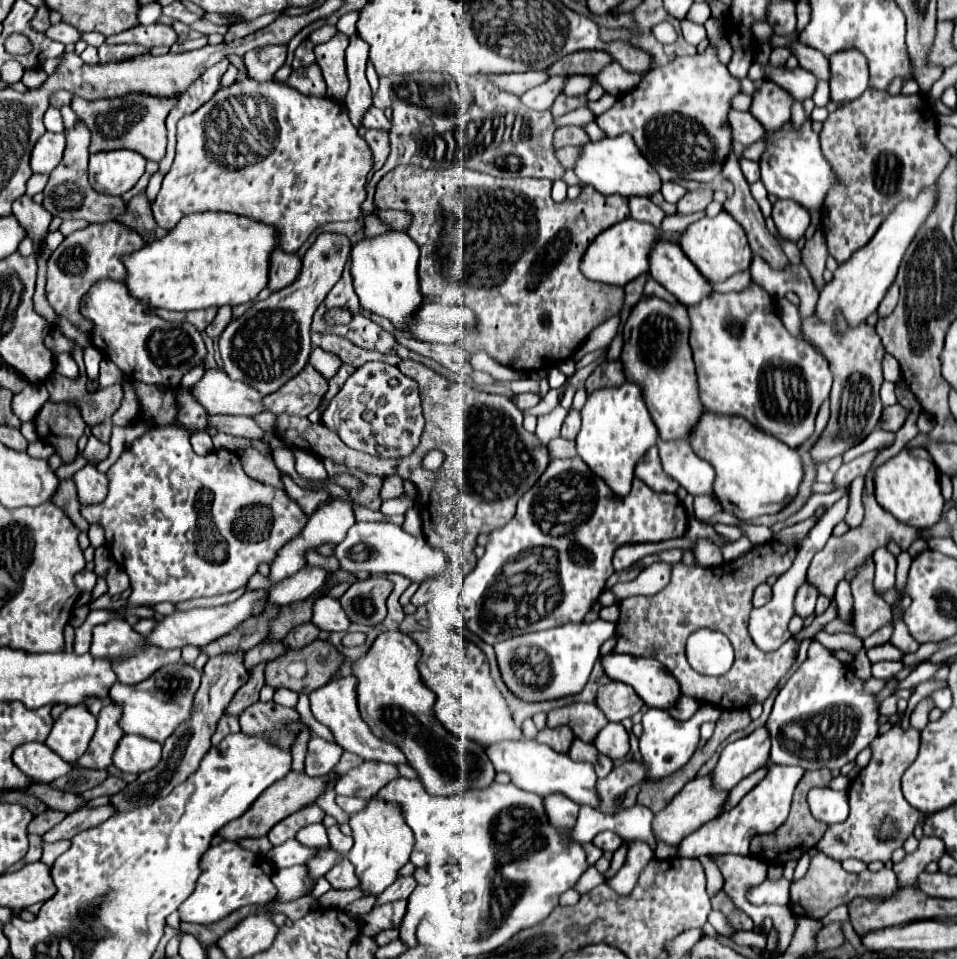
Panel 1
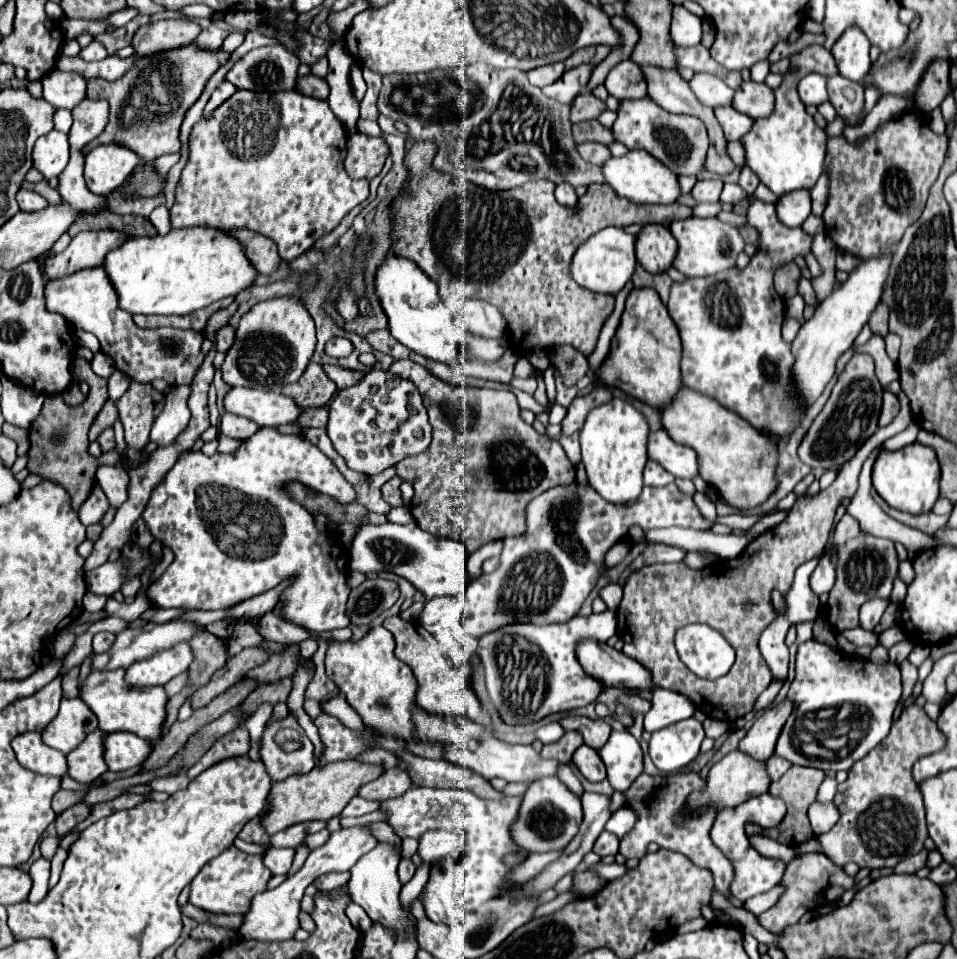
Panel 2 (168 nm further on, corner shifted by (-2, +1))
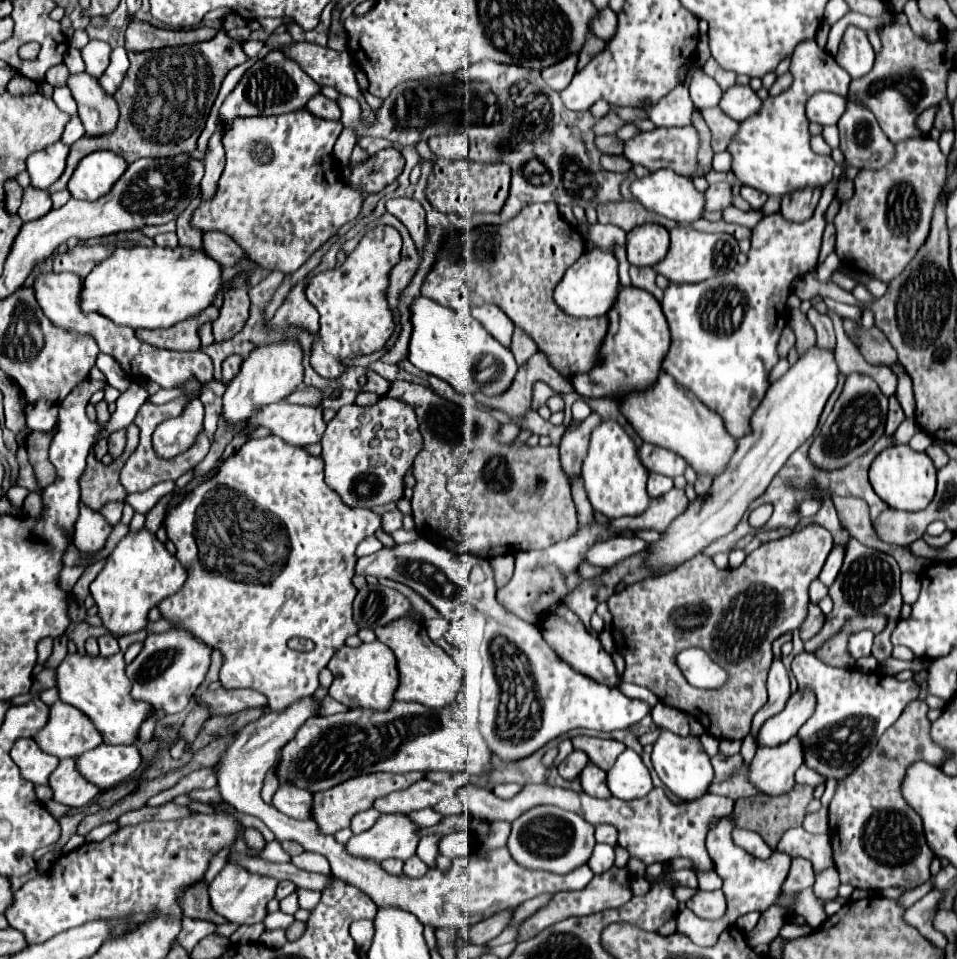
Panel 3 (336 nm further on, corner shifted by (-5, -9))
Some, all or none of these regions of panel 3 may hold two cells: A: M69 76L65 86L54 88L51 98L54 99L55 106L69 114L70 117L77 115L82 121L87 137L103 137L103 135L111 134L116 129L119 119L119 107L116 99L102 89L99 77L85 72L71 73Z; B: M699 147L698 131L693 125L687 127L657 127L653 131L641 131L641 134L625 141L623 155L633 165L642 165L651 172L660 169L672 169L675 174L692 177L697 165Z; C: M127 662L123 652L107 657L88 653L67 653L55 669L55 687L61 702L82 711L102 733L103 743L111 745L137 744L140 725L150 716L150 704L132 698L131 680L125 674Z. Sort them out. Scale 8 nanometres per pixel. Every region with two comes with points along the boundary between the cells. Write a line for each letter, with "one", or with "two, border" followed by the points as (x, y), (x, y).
A: two, border (65, 86), (69, 89), (76, 102), (77, 114)
B: one
C: one

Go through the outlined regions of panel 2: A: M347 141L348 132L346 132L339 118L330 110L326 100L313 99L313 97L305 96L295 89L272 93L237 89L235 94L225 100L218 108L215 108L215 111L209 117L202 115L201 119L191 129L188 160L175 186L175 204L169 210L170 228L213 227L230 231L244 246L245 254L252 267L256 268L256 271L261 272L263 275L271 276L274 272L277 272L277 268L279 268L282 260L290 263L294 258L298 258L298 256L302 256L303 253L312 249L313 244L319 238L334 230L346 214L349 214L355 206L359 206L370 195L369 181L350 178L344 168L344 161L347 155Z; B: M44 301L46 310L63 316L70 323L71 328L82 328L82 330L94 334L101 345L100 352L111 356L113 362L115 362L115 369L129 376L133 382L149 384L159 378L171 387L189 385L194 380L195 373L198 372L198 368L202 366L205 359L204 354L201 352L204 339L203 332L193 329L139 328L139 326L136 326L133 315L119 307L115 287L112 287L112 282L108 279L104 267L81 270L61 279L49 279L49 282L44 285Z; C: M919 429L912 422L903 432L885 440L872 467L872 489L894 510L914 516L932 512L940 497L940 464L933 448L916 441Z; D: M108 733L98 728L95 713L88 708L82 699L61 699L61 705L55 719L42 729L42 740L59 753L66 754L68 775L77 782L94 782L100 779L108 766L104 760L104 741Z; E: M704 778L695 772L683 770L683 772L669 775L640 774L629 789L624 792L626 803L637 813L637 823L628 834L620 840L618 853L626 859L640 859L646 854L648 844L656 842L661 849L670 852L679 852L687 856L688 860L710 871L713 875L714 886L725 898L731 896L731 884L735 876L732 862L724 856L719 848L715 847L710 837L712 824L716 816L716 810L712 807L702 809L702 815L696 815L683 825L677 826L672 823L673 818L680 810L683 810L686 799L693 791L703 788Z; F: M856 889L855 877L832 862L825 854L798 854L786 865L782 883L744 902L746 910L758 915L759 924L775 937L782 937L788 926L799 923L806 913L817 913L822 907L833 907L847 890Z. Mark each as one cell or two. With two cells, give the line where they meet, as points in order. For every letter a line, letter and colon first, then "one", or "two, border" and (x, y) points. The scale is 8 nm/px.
A: two, border (230, 231), (232, 229), (245, 228), (265, 235), (275, 245), (278, 255), (282, 259)
B: one
C: two, border (915, 441), (898, 449), (885, 449), (879, 452)
D: two, border (97, 727), (82, 741), (66, 755)
E: one
F: two, border (781, 883), (785, 888), (781, 895), (773, 905), (758, 915)

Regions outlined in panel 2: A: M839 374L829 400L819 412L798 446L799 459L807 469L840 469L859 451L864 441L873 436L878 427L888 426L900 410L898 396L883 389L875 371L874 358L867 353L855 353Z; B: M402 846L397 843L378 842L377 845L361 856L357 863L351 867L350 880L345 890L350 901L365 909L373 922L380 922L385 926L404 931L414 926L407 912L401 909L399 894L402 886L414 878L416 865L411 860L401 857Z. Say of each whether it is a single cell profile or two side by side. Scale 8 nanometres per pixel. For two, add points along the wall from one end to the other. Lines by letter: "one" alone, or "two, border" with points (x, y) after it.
A: two, border (885, 390), (881, 394), (881, 409), (877, 419), (878, 426)
B: two, border (402, 858), (397, 866), (397, 876), (403, 884)

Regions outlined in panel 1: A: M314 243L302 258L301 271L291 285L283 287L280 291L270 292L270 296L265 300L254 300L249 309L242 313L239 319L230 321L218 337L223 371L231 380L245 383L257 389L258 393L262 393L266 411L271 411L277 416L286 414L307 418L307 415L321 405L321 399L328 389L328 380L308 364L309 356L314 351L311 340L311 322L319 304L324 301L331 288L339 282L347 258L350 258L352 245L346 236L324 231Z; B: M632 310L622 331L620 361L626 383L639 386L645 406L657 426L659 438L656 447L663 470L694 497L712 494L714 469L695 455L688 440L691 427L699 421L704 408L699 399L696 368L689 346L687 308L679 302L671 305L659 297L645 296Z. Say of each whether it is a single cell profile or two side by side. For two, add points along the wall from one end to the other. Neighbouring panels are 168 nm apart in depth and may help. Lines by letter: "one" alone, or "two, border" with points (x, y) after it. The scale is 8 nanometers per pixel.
A: two, border (307, 363), (295, 376), (287, 380), (276, 391), (263, 396)
B: two, border (659, 438), (664, 440), (687, 440)

